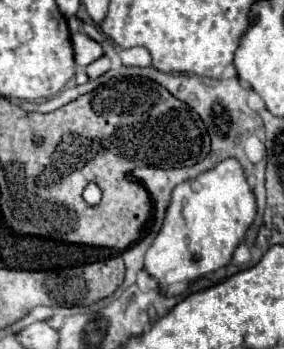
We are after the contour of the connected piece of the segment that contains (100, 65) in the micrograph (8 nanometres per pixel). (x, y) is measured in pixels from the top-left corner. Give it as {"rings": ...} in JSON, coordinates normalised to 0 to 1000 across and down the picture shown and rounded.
{"rings":[[[366,155],[366,166],[345,166],[338,178],[324,178],[324,183],[310,183],[303,189],[303,212],[310,212],[310,223],[317,229],[331,229],[331,223],[345,223],[352,212],[366,212],[373,201],[387,201],[387,166]]]}

